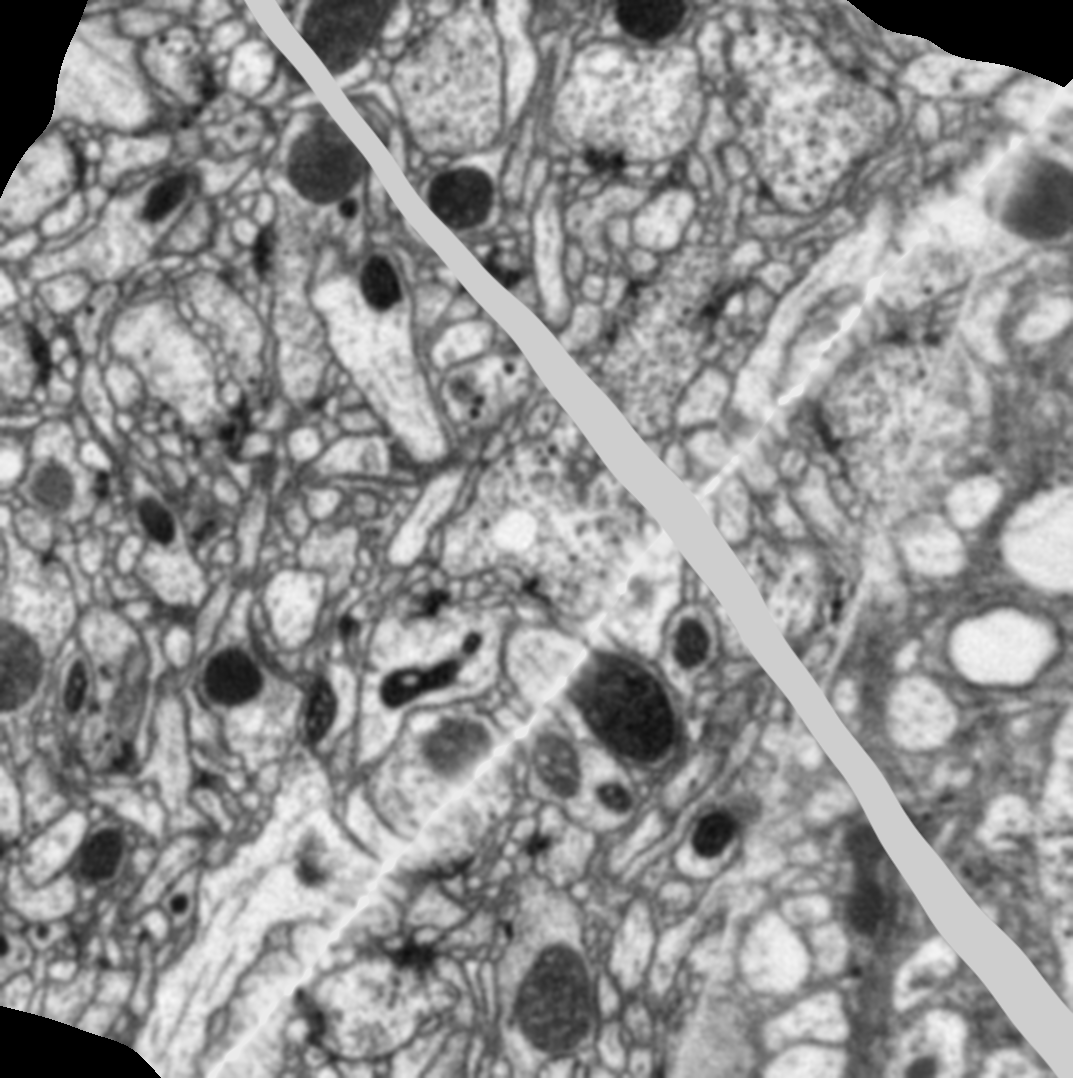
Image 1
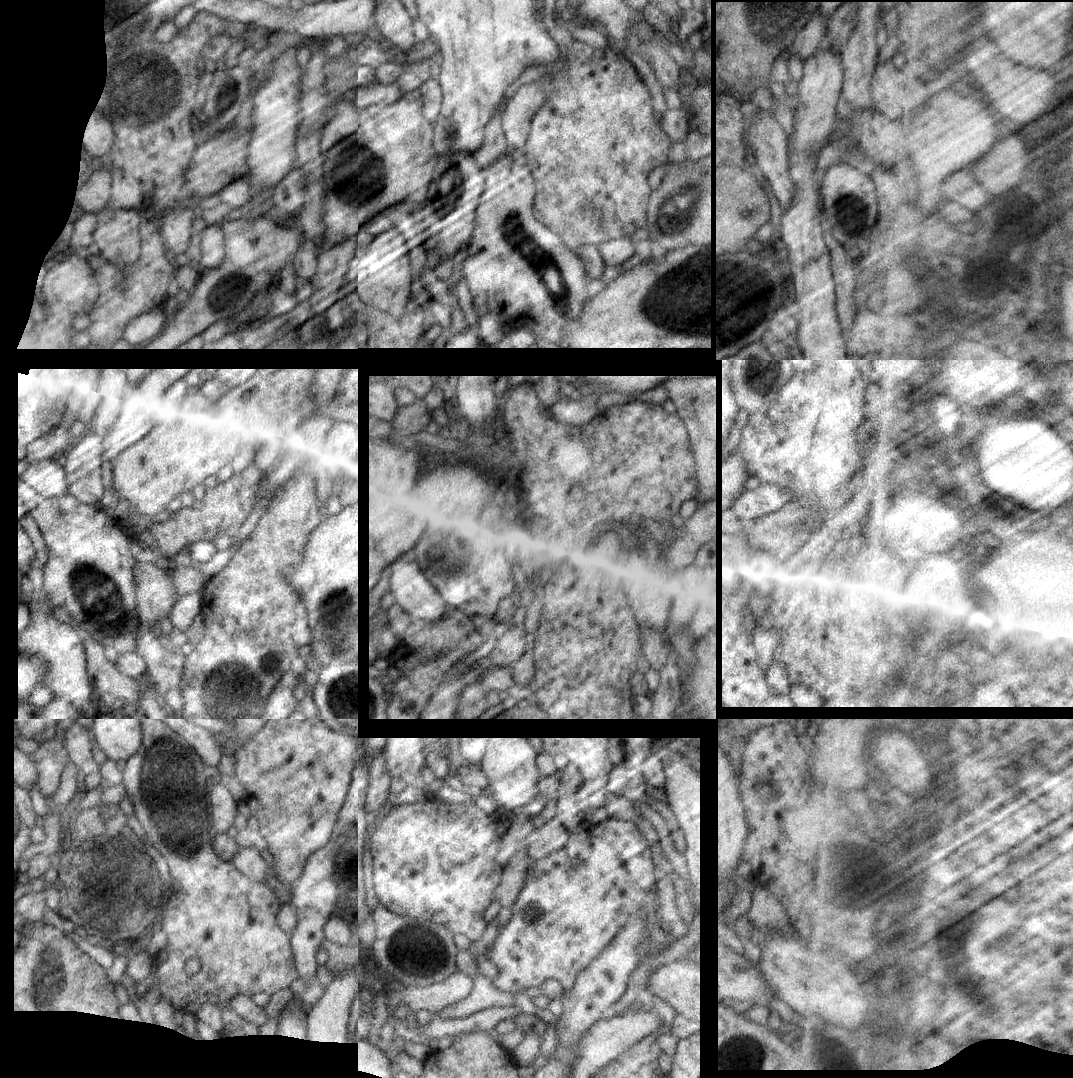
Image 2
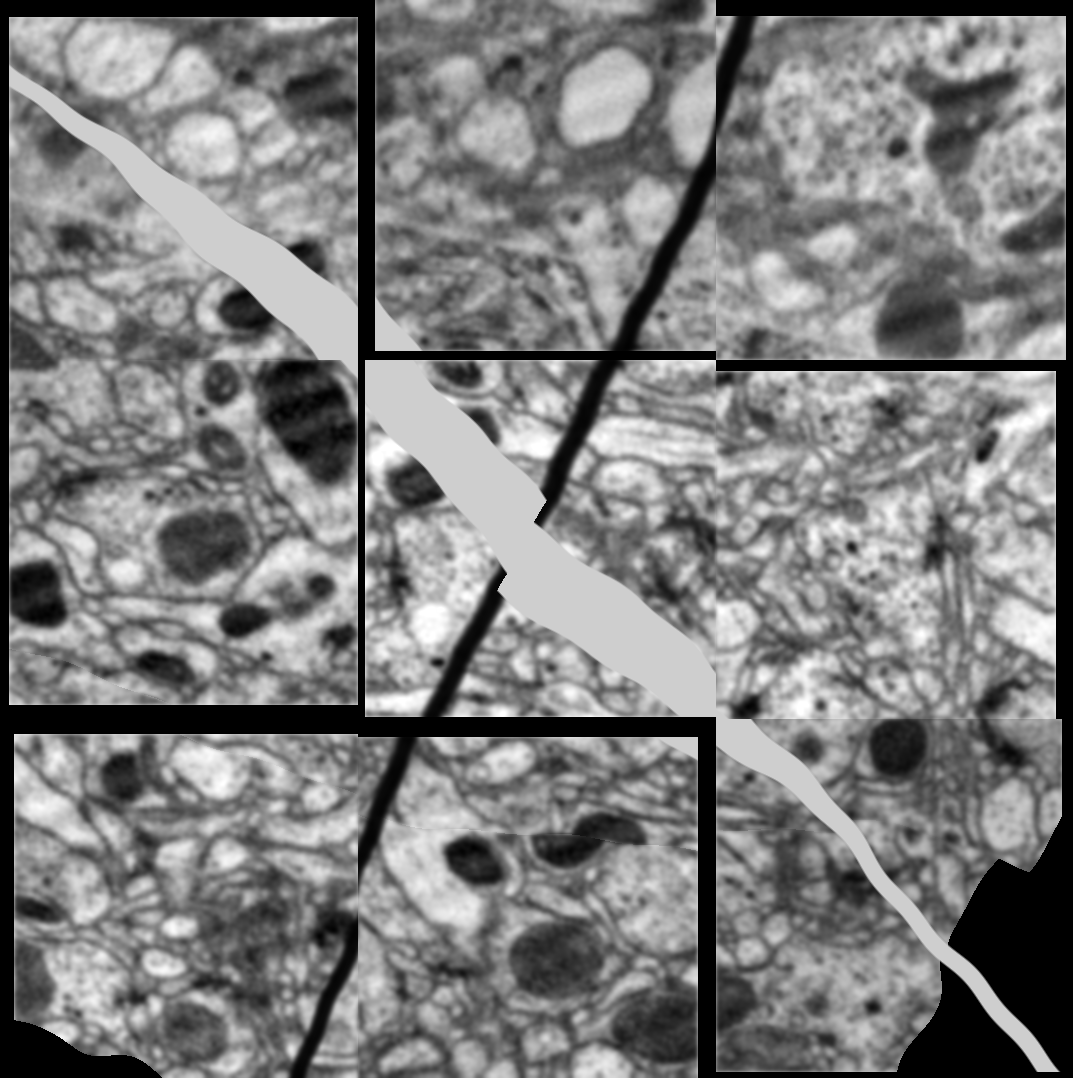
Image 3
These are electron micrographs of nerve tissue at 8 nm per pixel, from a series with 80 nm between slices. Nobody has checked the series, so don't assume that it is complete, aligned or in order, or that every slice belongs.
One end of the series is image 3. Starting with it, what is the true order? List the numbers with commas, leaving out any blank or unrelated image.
3, 1, 2

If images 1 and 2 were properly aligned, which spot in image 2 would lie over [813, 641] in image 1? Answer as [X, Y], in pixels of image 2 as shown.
[860, 396]

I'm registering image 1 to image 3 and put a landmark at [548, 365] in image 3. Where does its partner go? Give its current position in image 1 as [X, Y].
[769, 548]

